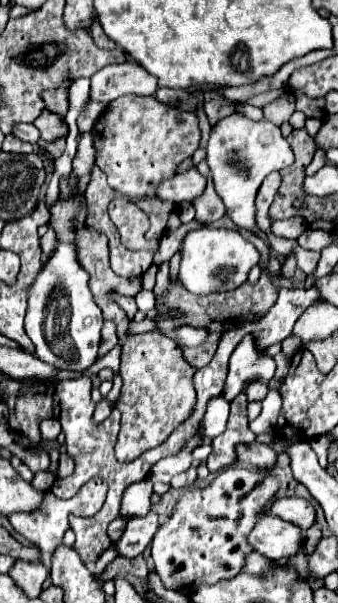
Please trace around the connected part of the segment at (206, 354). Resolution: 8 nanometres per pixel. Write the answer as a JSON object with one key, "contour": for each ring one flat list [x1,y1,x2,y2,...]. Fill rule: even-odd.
{"contour":[[164,262,158,269,158,275,156,275,156,287,154,287,154,295,156,295,156,309,158,309,158,315,156,315,156,331,160,333,166,333,170,335,170,339,176,339,174,331,182,325,190,325,190,327,202,327,208,331,208,339,204,343,200,343,198,347,194,349,188,349,188,347,182,347,182,353,184,353,184,359,194,367,194,369,200,369,204,365,208,365,212,361,212,355,216,353,216,347,218,347,218,341,220,341,220,335,224,335,224,331,228,329,234,329,238,327,238,323,242,321,256,321,256,319,262,319,268,309,272,307,272,303,276,303,276,283,272,283,272,273,270,271,262,271,262,277,256,285,250,285,248,281,244,285,240,285,238,289,234,291,226,291,226,293,210,293,210,295,192,295,190,291,186,291,186,287,182,287,180,281,172,283,170,281,170,263],[170,311,178,311,180,317,172,319,168,317]]}

